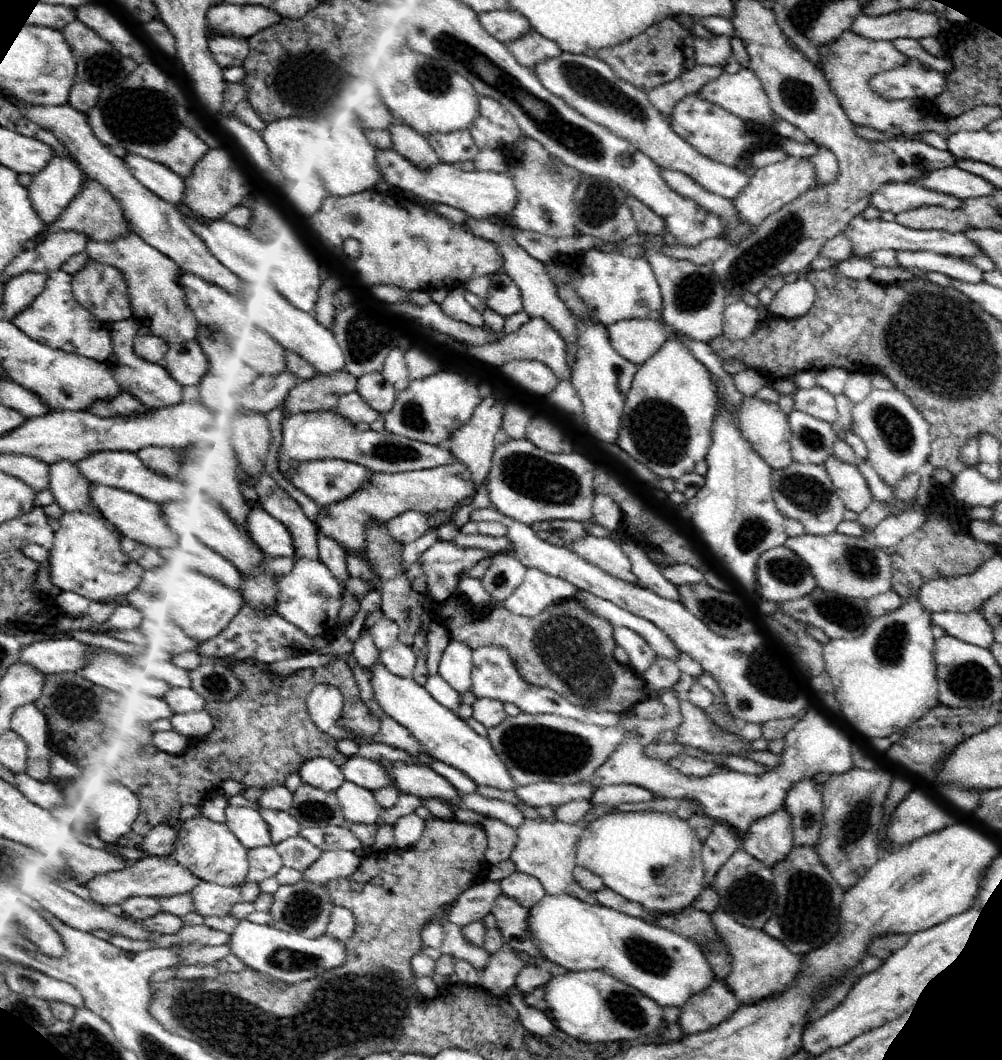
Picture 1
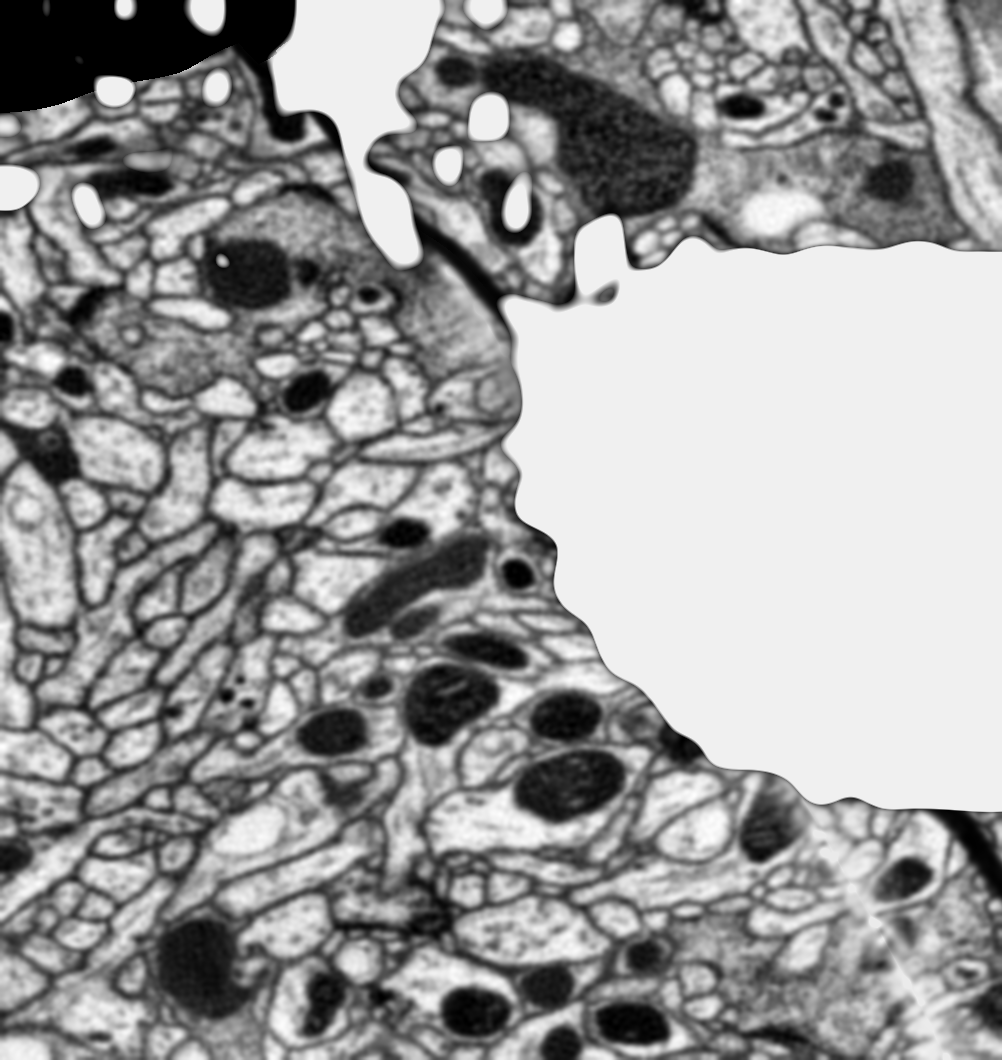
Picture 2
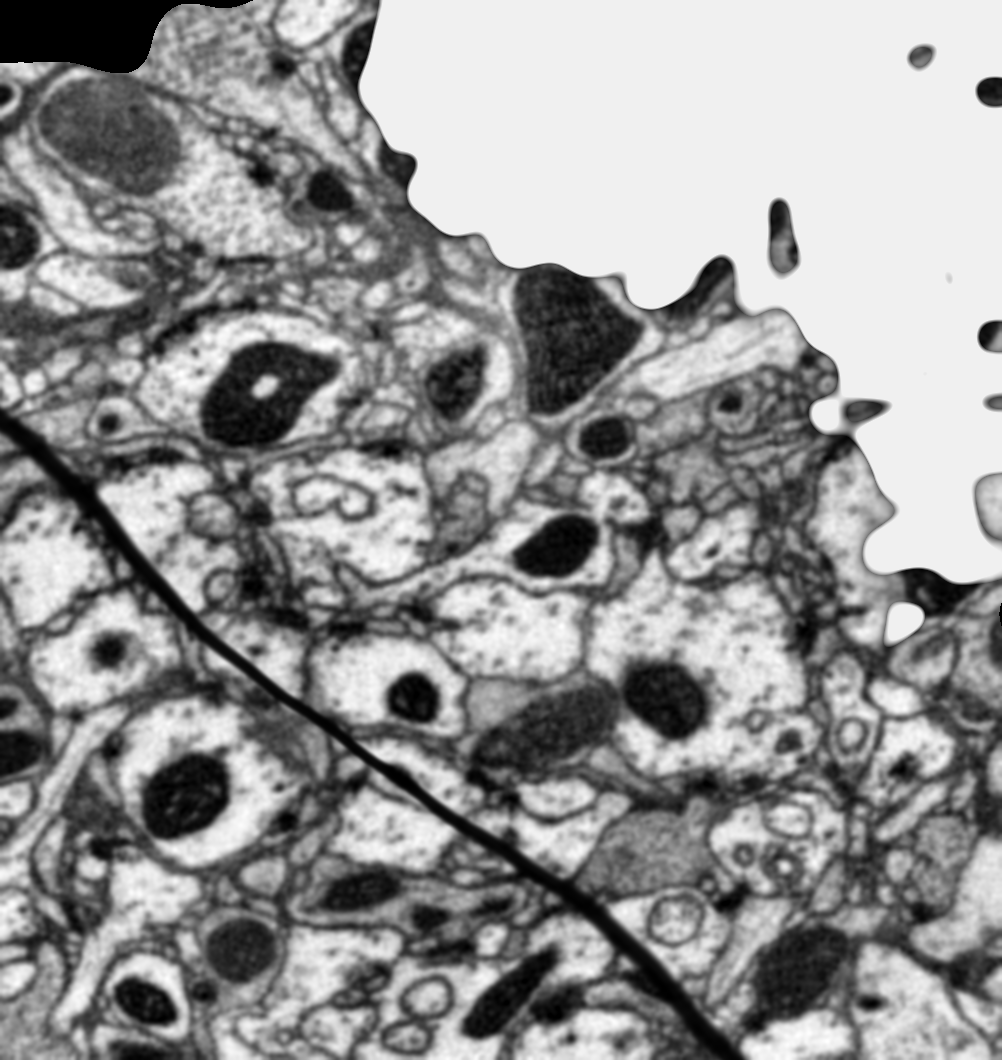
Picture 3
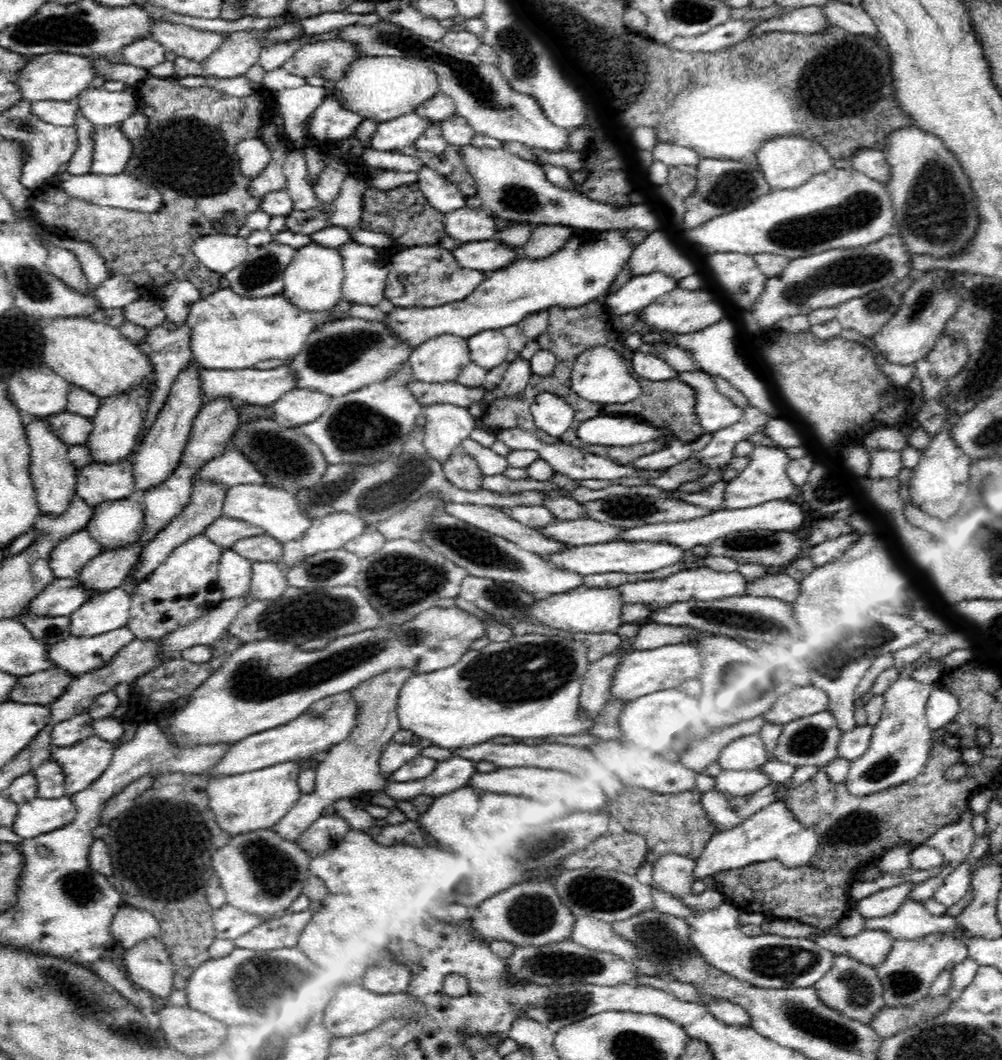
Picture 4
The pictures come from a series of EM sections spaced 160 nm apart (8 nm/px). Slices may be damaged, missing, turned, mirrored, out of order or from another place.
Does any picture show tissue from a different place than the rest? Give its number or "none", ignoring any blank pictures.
3

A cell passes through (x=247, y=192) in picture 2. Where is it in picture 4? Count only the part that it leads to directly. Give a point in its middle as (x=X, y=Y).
(x=240, y=52)

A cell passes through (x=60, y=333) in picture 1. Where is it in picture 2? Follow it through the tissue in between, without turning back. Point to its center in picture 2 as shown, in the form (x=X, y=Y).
(x=28, y=640)

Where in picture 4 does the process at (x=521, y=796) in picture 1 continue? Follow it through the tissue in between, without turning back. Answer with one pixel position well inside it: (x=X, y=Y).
(x=637, y=294)

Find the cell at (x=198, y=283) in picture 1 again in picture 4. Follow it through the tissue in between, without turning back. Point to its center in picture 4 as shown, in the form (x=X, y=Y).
(x=64, y=597)

